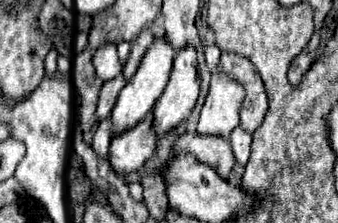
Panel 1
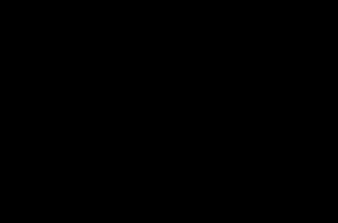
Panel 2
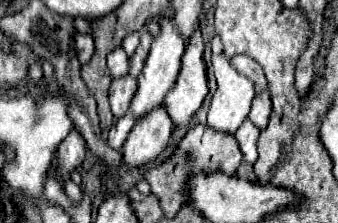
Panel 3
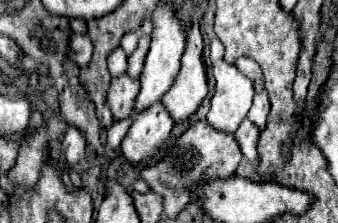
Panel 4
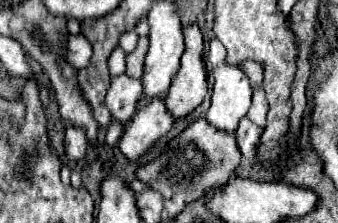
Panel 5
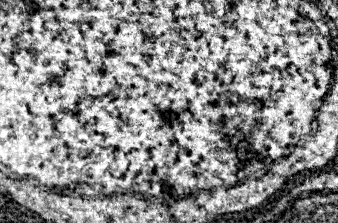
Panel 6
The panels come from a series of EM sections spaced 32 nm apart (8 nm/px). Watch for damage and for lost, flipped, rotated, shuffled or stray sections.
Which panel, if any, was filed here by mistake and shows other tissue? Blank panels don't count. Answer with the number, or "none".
6

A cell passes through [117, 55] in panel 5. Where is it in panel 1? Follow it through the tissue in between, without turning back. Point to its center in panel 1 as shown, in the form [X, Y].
[109, 67]

